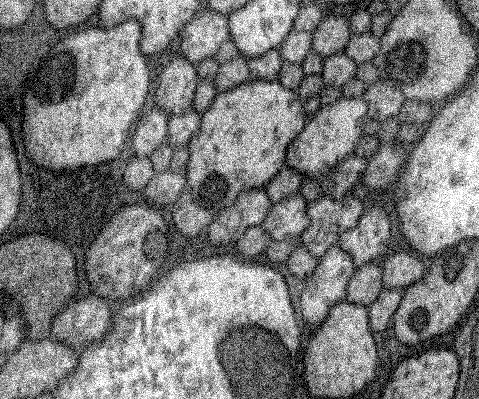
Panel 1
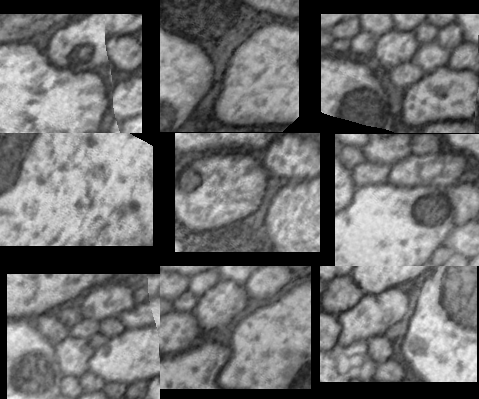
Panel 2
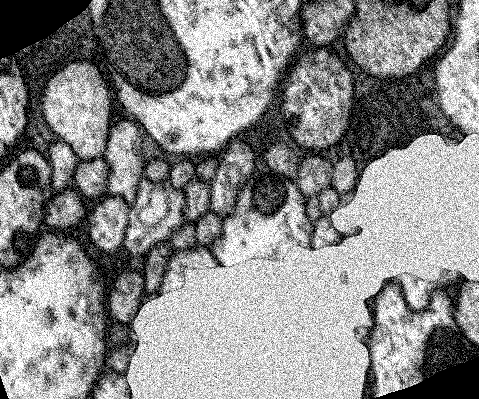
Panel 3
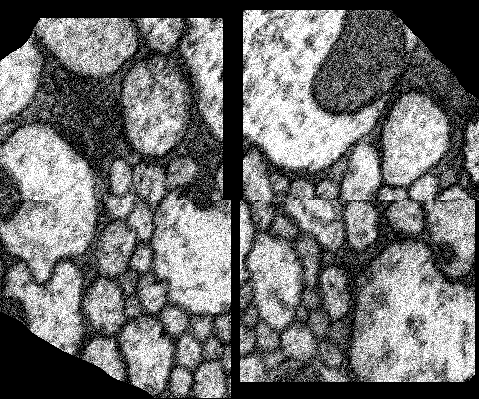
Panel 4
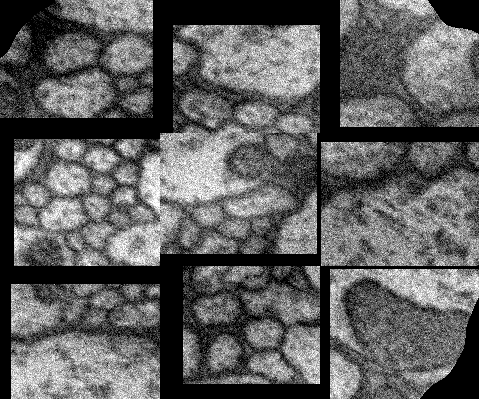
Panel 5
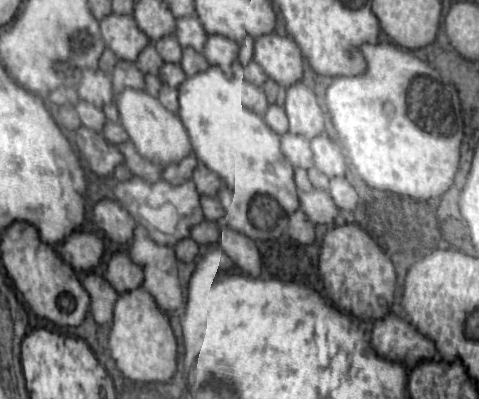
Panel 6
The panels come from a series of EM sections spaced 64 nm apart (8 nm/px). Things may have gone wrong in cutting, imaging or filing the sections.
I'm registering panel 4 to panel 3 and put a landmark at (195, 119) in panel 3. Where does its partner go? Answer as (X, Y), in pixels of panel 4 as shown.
(296, 135)

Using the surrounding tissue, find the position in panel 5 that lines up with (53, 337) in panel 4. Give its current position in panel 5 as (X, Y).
(97, 3)

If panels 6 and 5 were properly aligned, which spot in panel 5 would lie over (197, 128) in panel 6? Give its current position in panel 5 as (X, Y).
(166, 192)

